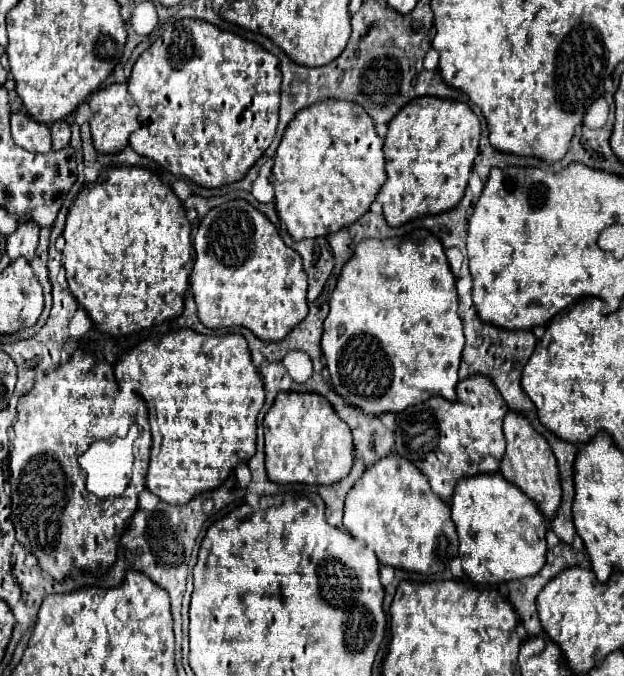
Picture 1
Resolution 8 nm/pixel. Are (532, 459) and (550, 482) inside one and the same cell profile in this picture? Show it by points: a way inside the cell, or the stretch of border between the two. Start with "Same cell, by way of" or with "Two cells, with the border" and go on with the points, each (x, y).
Same cell, by way of (548, 477)

